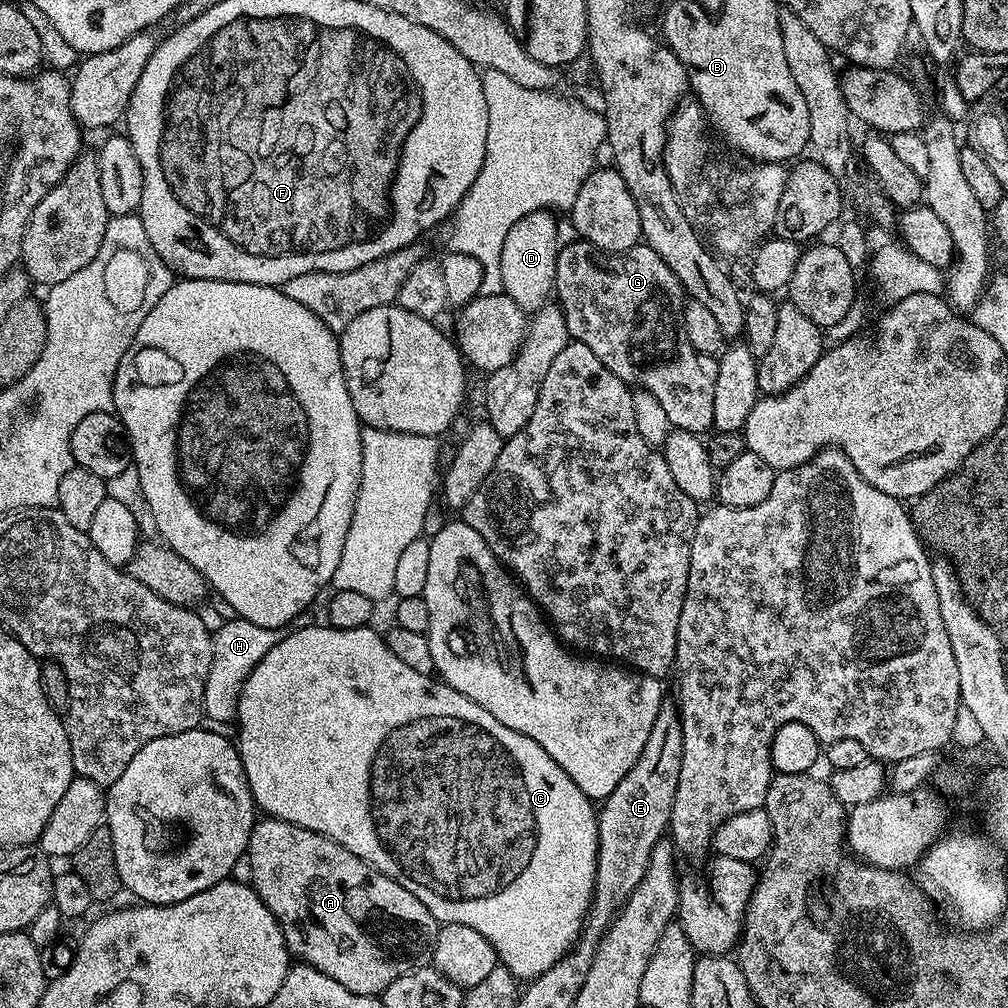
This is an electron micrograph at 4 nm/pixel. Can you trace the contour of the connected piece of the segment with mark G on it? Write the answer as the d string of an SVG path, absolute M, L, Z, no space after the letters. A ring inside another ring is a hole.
M579 238L573 239L573 241L573 244L565 243L557 254L554 289L554 300L566 318L566 330L569 337L582 342L582 346L590 346L590 350L594 350L594 354L598 354L598 362L602 362L602 366L606 366L606 370L610 370L610 374L617 376L622 383L654 394L654 398L658 398L658 406L665 408L666 418L670 418L673 429L697 434L707 433L712 428L712 419L714 418L714 382L718 379L717 357L702 354L698 350L694 350L694 346L690 346L690 338L686 338L681 316L686 303L686 293L678 282L678 278L674 278L674 272L670 270L670 266L666 266L666 262L662 262L662 258L658 258L658 254L654 254L654 250L650 250L650 246L643 242L625 252L599 252L590 242Z

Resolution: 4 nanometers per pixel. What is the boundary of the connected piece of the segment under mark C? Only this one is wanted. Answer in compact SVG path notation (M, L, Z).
M331 626L298 628L289 631L284 640L278 642L254 666L253 672L241 687L234 719L236 724L240 723L238 747L246 774L246 782L252 791L252 800L265 817L285 820L294 826L302 826L306 830L321 832L324 836L329 836L334 842L341 844L346 850L350 850L350 854L365 860L372 868L386 874L391 880L397 880L403 888L410 890L410 894L414 894L414 898L418 898L418 902L422 902L422 906L426 906L430 910L430 914L441 925L461 924L462 926L470 926L470 930L478 930L478 934L482 934L482 938L486 938L490 942L490 946L494 946L497 961L503 967L512 971L513 976L521 981L530 981L535 976L540 976L546 970L550 970L550 966L554 966L554 962L562 959L572 949L572 945L580 939L580 933L584 931L584 916L588 913L588 907L592 901L592 887L594 886L596 859L598 858L598 822L596 821L598 812L594 807L594 802L589 796L582 794L582 790L578 790L574 778L570 778L570 774L566 774L566 770L562 770L562 766L558 766L558 762L554 762L554 758L550 758L550 754L546 754L546 750L542 750L542 746L538 746L538 742L534 742L534 738L526 738L526 734L518 734L518 730L510 730L510 726L502 726L502 722L498 722L498 718L494 718L494 714L482 710L482 706L478 706L478 702L470 702L470 698L466 698L466 694L458 694L458 690L454 690L449 684L426 674L418 674L418 670L406 666L406 662L402 662L402 658L398 658L398 654L394 654L394 650L390 650L390 646L386 646L383 635L379 631L376 633L374 629L375 627L372 626L355 628L354 630L342 630Z

